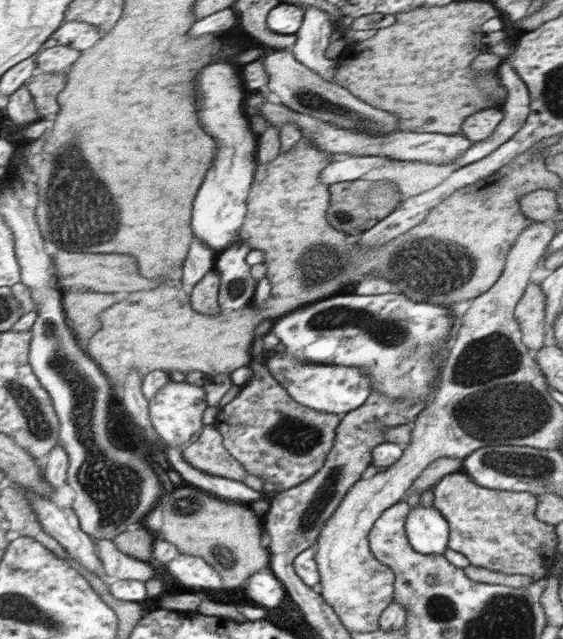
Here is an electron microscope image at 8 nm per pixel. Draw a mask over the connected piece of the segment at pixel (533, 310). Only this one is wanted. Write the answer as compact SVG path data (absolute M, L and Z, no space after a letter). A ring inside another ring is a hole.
M536 283L526 288L525 294L517 304L516 316L521 323L522 336L526 347L539 350L545 346L546 339L546 295L542 286Z

